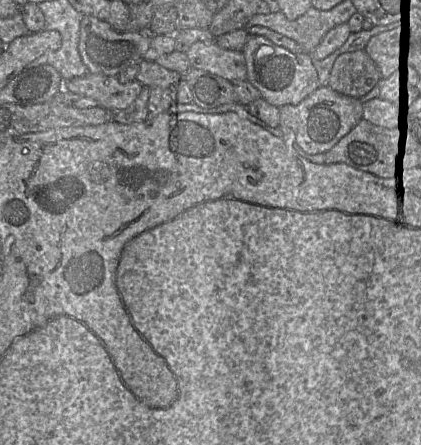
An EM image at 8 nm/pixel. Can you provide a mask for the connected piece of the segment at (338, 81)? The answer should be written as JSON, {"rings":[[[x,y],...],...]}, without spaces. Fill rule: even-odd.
{"rings":[[[364,51],[339,55],[330,70],[326,86],[353,98],[362,98],[380,80],[380,71]]]}

